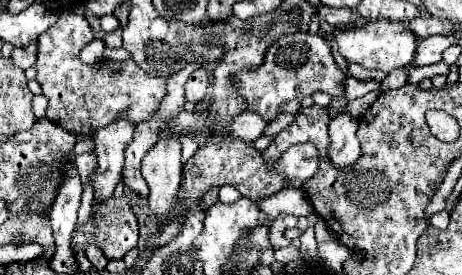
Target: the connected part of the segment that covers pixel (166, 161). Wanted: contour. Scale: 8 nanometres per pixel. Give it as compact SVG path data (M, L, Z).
M160 138L142 160L142 176L150 188L148 204L154 216L166 218L174 212L182 180L178 138Z

